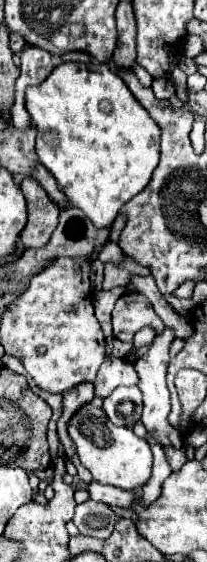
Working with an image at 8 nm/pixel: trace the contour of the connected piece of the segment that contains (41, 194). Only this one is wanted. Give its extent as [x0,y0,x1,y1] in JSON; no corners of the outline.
[19,178,61,248]

